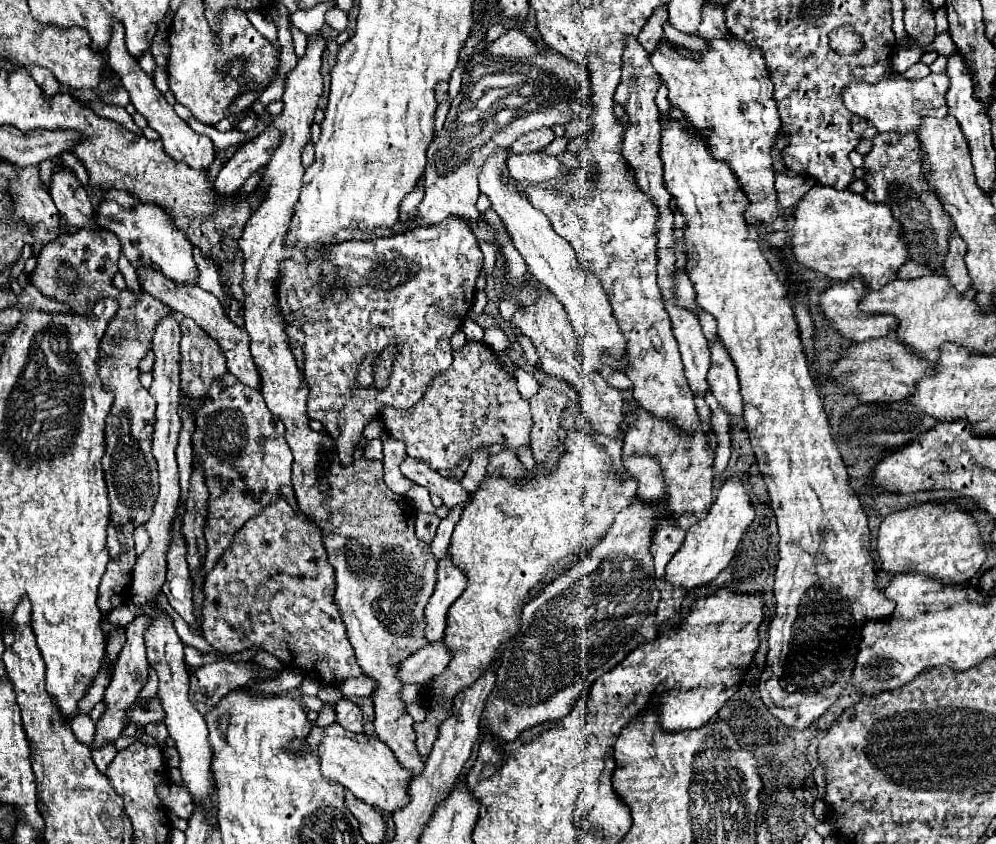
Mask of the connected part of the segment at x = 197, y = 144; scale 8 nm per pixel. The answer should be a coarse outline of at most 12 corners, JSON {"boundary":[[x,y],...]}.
{"boundary":[[115,25],[109,65],[165,153],[209,169],[215,147],[195,133],[129,57]]}

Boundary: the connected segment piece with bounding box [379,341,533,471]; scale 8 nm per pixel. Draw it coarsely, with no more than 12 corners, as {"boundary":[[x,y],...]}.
{"boundary":[[485,343],[453,351],[411,409],[383,407],[407,455],[447,471],[531,443],[531,409]]}

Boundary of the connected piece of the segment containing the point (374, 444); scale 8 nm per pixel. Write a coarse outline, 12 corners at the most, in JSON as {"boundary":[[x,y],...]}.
{"boundary":[[380,438],[369,441],[364,450],[368,459],[383,459]]}

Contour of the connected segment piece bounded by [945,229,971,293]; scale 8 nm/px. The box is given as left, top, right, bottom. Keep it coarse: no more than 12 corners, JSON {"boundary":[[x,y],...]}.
{"boundary":[[951,231],[945,277],[959,293],[971,287],[963,261],[967,247]]}

